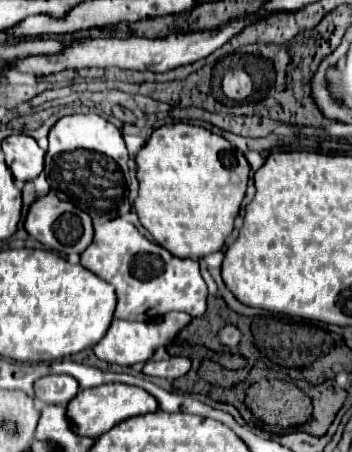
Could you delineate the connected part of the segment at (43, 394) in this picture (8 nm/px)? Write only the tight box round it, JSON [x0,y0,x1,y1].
[33,374,79,404]

